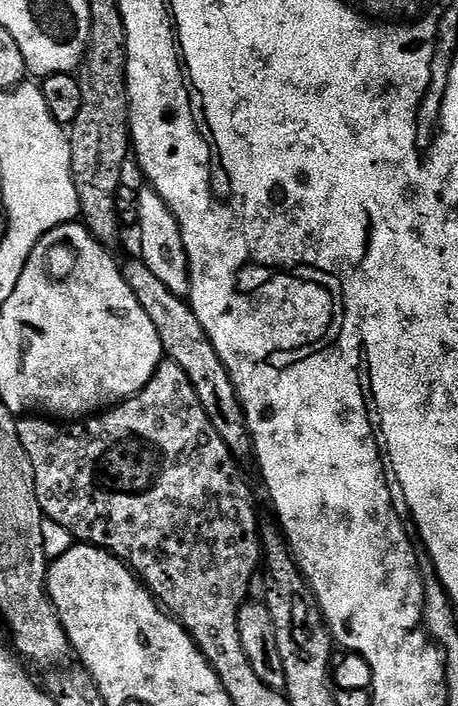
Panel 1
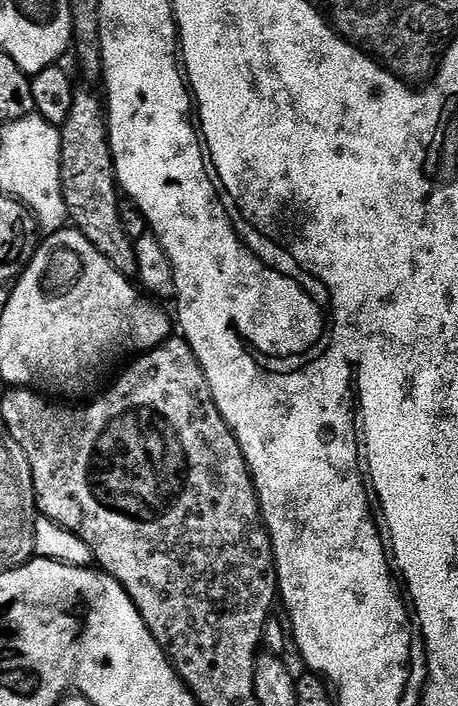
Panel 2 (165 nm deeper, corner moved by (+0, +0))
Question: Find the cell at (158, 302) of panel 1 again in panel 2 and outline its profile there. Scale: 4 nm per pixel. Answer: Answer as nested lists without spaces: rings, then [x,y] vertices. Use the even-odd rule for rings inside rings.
[[[77,87],[70,115],[60,129],[60,181],[62,194],[68,207],[71,227],[82,235],[118,270],[118,274],[129,278],[136,276],[138,258],[135,243],[122,230],[120,217],[121,193],[116,182],[116,167],[112,161],[112,151],[108,145],[108,122],[106,108],[101,97],[86,89]]]

